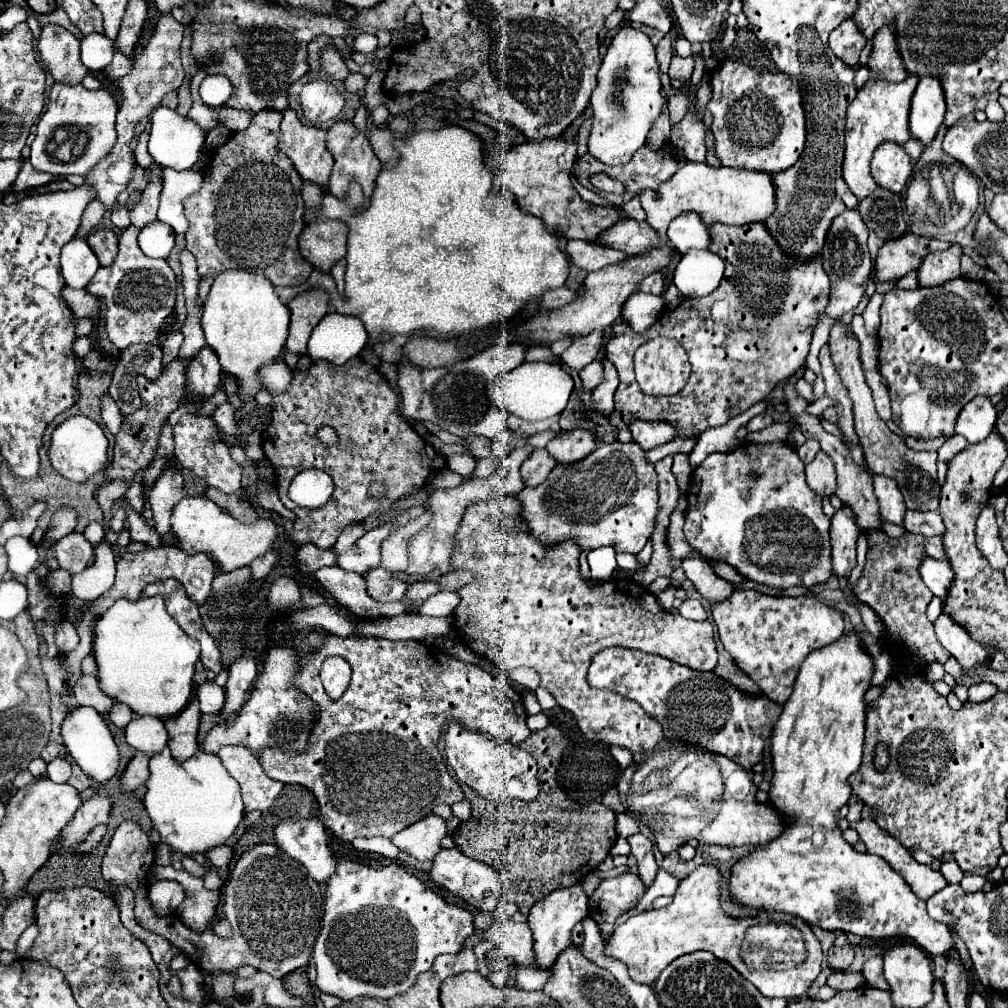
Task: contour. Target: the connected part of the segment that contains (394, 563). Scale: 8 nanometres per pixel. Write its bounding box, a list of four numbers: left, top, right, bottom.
[380,511,430,573]

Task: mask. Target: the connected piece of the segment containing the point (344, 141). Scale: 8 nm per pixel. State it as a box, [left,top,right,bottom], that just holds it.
[328,121,382,207]

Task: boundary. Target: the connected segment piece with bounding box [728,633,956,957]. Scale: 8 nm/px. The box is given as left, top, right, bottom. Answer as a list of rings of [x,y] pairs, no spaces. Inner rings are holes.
[[[858,633],[844,635],[836,643],[814,651],[814,655],[804,659],[794,683],[794,691],[784,703],[780,719],[774,725],[770,743],[772,781],[768,803],[772,803],[772,807],[784,815],[786,827],[776,839],[766,845],[758,845],[746,857],[738,859],[738,863],[734,863],[728,879],[728,891],[732,901],[748,911],[778,911],[794,915],[812,927],[816,925],[826,931],[854,933],[882,945],[904,939],[904,943],[912,943],[932,957],[950,957],[950,951],[956,947],[950,927],[928,915],[926,903],[912,895],[912,889],[896,869],[876,855],[856,853],[854,847],[842,839],[842,831],[838,829],[838,811],[848,803],[852,793],[848,787],[848,777],[862,763],[864,719],[868,707],[864,703],[864,693],[870,689],[872,675],[872,657],[860,643]]]

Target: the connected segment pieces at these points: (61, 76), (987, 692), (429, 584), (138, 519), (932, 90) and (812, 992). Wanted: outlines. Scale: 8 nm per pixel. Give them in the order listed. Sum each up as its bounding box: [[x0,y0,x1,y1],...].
[[38,25,88,85],[968,683,996,703],[404,581,440,613],[116,499,160,547],[908,79,944,145],[807,967,835,998]]

